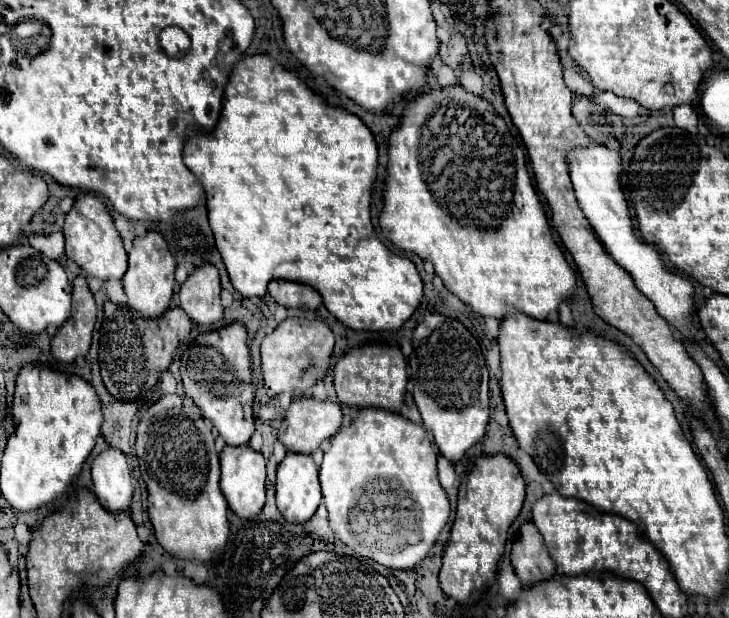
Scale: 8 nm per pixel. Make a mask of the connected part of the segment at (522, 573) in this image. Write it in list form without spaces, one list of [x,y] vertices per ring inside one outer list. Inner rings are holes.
[[[532,521],[520,527],[520,535],[512,545],[512,565],[522,585],[550,579],[556,573],[556,565],[544,545],[544,539]]]

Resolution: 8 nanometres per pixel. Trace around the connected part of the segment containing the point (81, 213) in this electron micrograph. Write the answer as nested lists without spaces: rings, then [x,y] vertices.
[[[82,193],[74,201],[72,209],[66,213],[64,237],[66,237],[66,257],[76,261],[84,275],[92,275],[98,279],[110,279],[110,277],[120,279],[126,273],[128,257],[124,251],[122,237],[114,227],[106,203],[94,193]]]

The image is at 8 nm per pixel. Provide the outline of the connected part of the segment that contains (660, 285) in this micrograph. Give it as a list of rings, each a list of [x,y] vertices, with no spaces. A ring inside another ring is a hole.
[[[600,145],[578,147],[570,151],[568,165],[570,165],[570,177],[574,183],[580,209],[588,217],[590,225],[594,227],[606,251],[618,261],[618,265],[622,265],[634,277],[636,287],[654,303],[660,317],[664,317],[678,333],[684,333],[684,337],[692,337],[692,341],[700,341],[698,337],[694,337],[698,333],[698,325],[694,323],[696,293],[692,283],[678,273],[670,273],[658,249],[650,243],[642,243],[642,239],[634,231],[632,213],[626,201],[624,189],[620,185],[620,177],[624,173],[620,155],[614,149],[600,147]]]

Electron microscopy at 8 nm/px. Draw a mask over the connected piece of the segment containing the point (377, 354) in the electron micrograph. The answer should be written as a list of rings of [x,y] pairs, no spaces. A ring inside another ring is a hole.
[[[368,343],[344,353],[334,365],[334,387],[340,403],[354,407],[380,407],[388,411],[400,411],[406,391],[406,363],[400,349]]]

